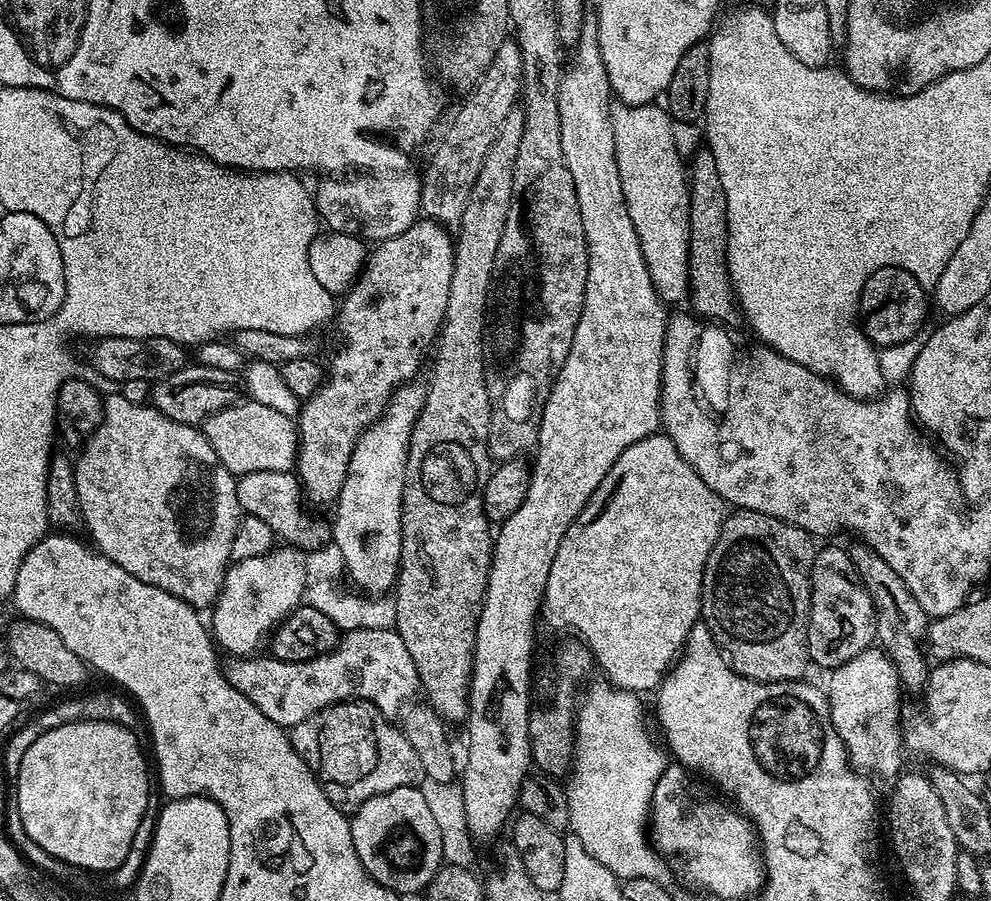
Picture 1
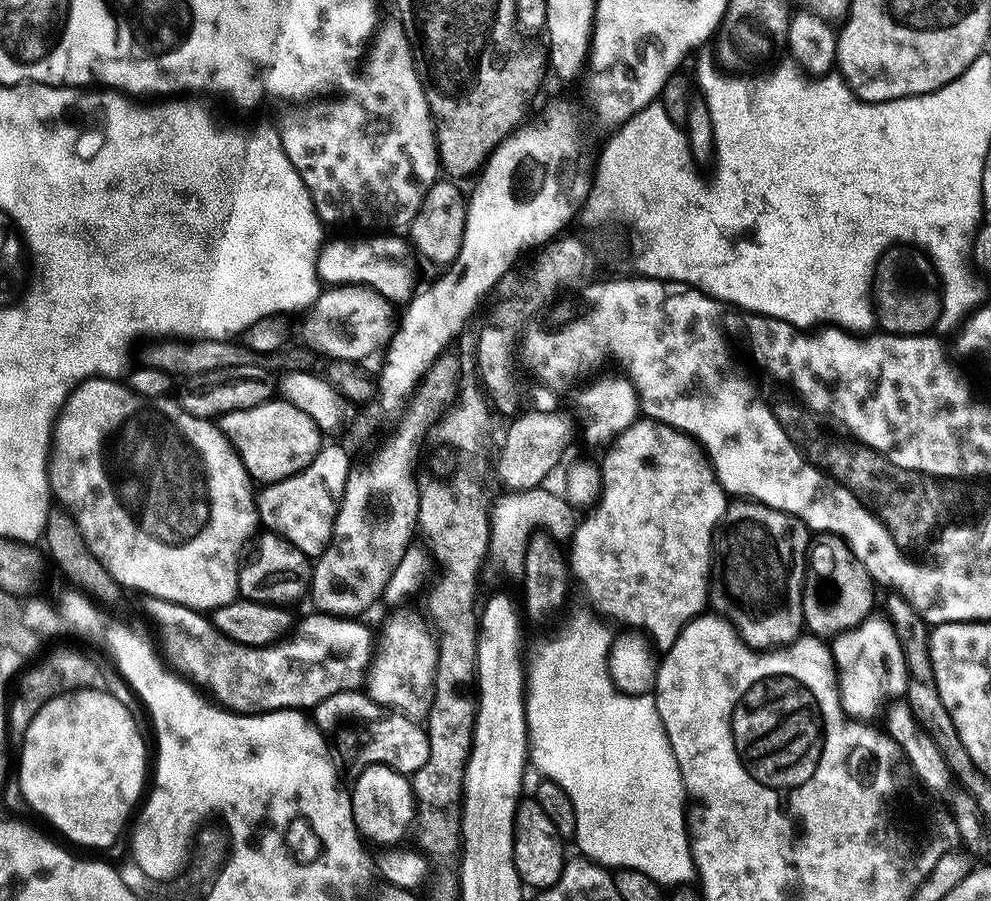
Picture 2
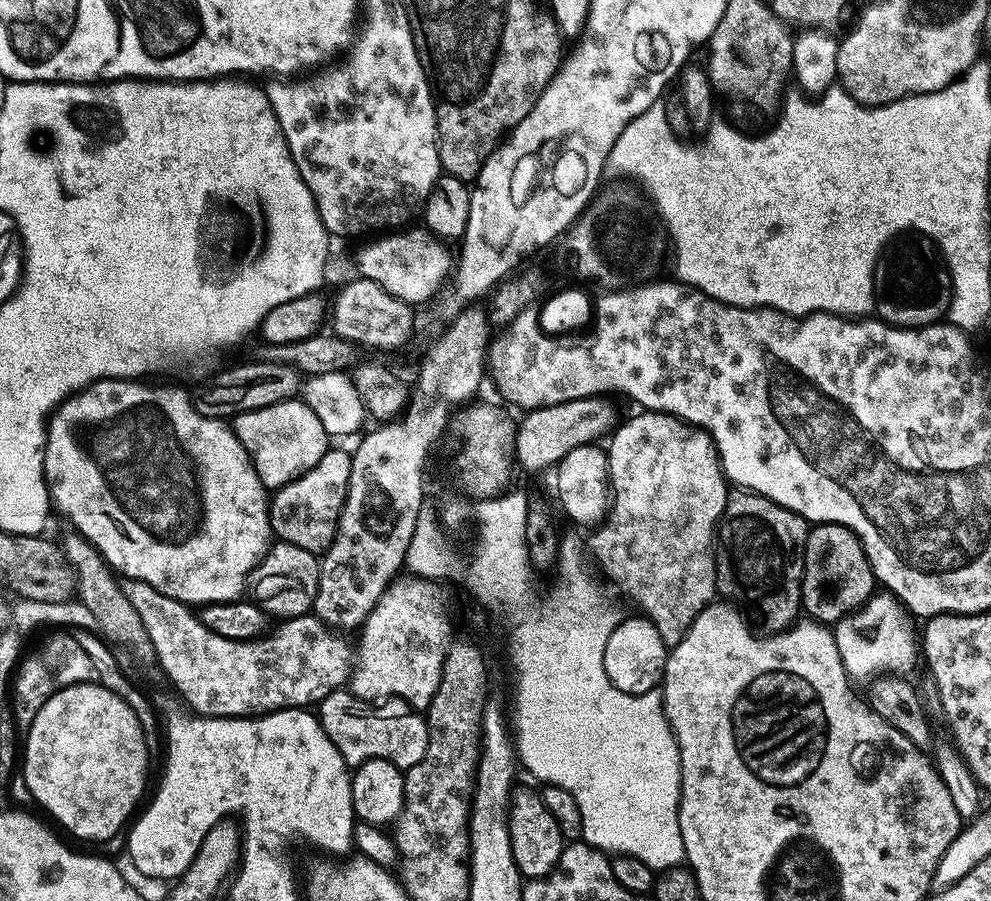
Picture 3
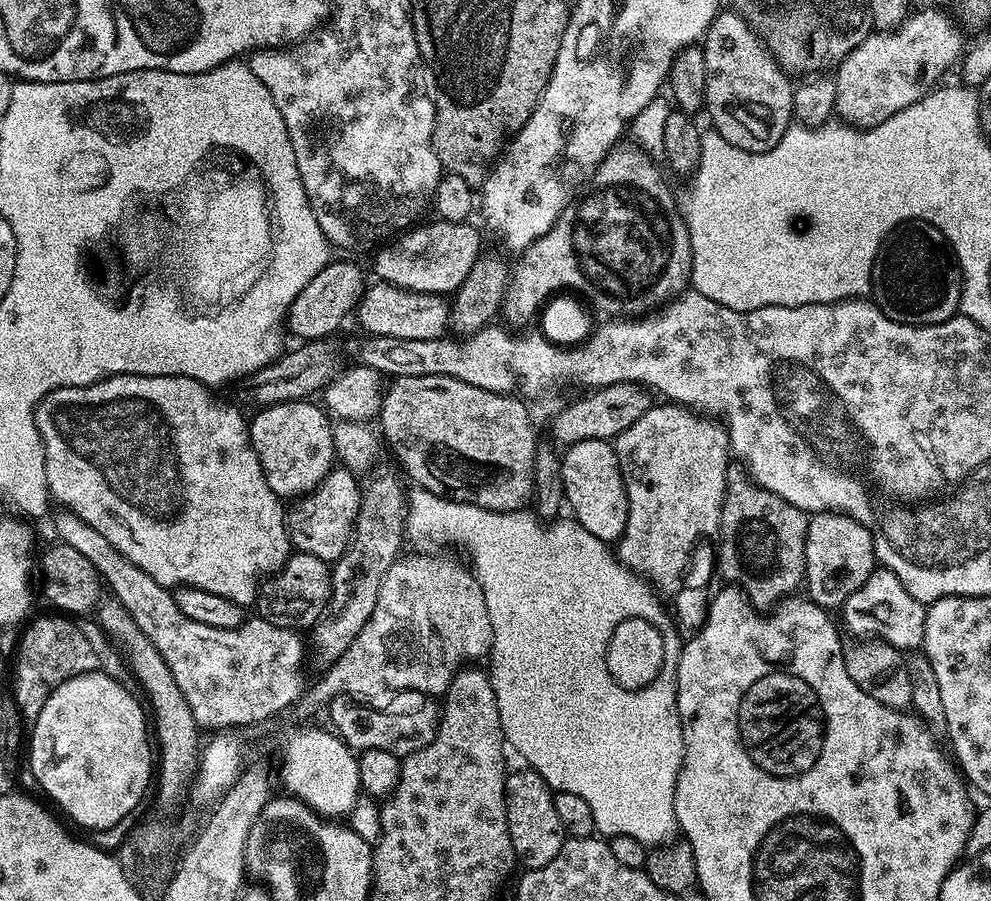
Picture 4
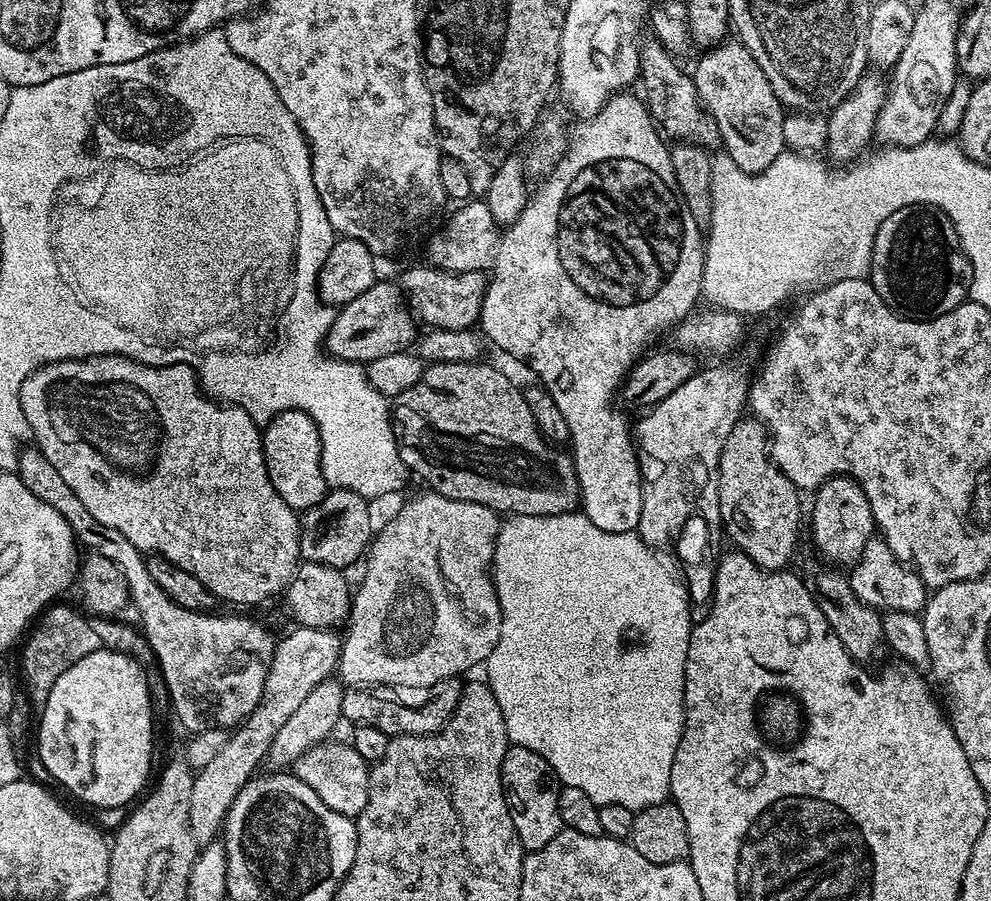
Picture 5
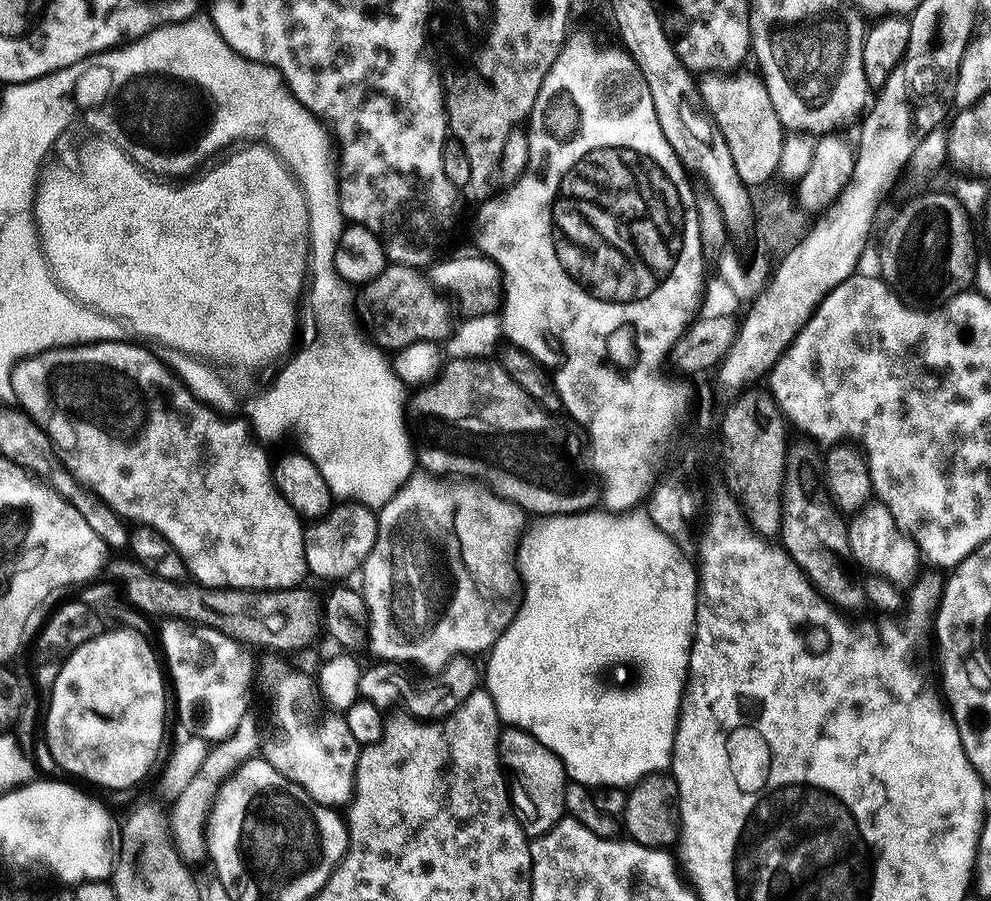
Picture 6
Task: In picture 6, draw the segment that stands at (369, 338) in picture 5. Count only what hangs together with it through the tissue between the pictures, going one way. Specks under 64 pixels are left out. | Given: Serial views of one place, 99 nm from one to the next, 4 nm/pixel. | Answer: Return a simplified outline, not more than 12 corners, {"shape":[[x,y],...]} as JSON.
{"shape":[[394,263],[358,296],[385,350],[447,341],[449,297]]}

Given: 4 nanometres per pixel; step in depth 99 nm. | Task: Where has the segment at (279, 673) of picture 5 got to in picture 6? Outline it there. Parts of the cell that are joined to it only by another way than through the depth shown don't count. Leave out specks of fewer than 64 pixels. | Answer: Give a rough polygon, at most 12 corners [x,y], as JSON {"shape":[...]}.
{"shape":[[252,718],[209,747],[171,801],[168,834],[185,864],[205,863],[216,791],[258,749]]}

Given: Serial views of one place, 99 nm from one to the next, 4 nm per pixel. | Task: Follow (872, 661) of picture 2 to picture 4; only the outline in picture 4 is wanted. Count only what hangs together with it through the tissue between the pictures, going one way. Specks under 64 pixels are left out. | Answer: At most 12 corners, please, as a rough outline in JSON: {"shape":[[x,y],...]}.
{"shape":[[876,567],[842,606],[855,637],[923,645],[925,604]]}

